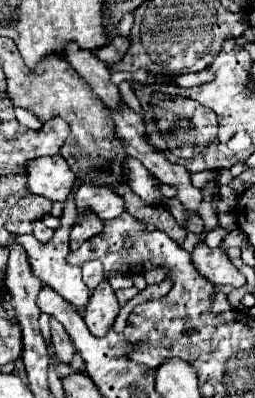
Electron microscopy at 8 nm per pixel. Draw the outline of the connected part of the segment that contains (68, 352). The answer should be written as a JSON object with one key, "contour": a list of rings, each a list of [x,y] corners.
{"contour":[[[50,318],[50,334],[52,334],[52,344],[56,348],[56,354],[62,362],[70,362],[74,356],[74,348],[70,344],[70,338],[64,330],[64,326],[60,322],[56,322],[54,318]]]}

